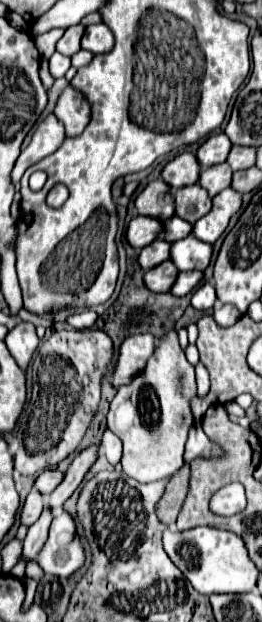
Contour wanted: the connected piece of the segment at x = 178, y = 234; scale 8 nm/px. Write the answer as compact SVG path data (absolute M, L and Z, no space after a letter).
M173 217L169 221L165 221L165 229L163 229L163 237L165 241L179 241L179 239L185 239L193 233L193 225L183 221L181 217Z

